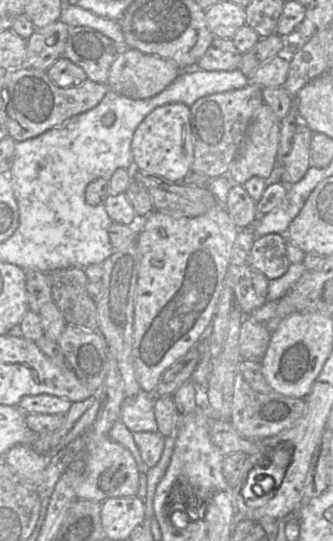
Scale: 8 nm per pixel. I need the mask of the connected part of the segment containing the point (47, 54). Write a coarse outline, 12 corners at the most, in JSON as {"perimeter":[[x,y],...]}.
{"perimeter":[[58,20],[27,39],[22,67],[47,71],[63,57],[69,28]]}

